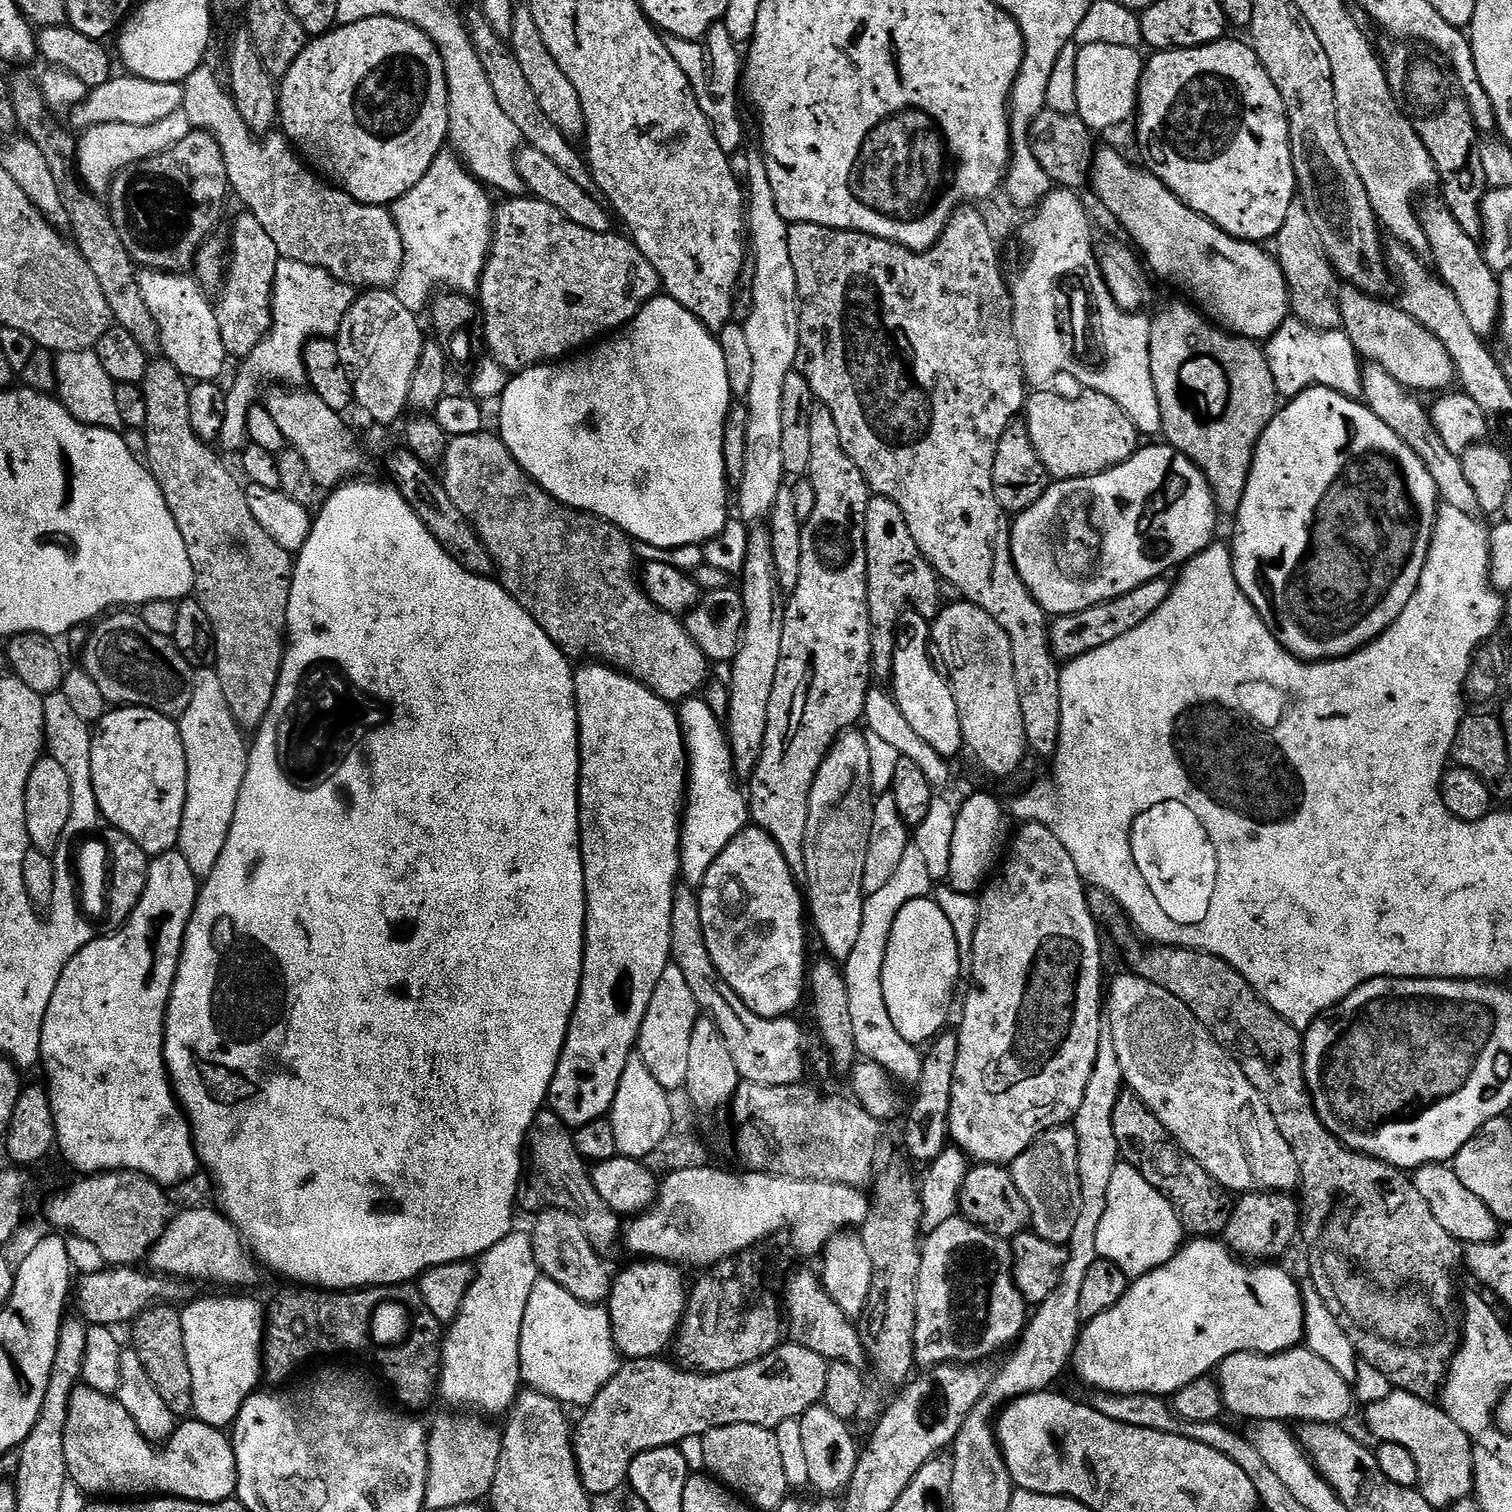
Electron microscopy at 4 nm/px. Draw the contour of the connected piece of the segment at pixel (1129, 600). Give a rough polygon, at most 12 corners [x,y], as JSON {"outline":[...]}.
{"outline":[[1159,576],[1090,610],[1055,617],[1052,653],[1077,660],[1142,626],[1173,581]]}

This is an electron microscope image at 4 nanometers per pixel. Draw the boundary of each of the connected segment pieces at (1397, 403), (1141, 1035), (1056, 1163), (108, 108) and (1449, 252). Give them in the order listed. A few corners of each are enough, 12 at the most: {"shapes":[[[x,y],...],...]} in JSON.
{"shapes":[[[1365,363],[1363,401],[1434,478],[1441,501],[1476,516],[1464,461],[1431,411],[1382,366]],[[1111,977],[1125,1085],[1229,1192],[1291,1193],[1270,1106],[1186,1002]],[[1051,1128],[1010,1165],[1031,1231],[1067,1245],[1082,1214],[1078,1138]],[[113,75],[72,124],[153,126],[184,107],[184,85]],[[1443,203],[1419,217],[1435,275],[1474,333],[1500,322],[1500,281]]]}

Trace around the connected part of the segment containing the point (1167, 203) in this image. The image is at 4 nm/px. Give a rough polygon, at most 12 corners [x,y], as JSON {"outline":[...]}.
{"outline":[[1112,148],[1090,188],[1151,275],[1225,332],[1289,319],[1280,261]]}

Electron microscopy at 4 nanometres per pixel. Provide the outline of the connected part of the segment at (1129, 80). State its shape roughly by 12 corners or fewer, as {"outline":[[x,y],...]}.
{"outline":[[1086,45],[1075,115],[1100,134],[1133,119],[1145,57]]}

